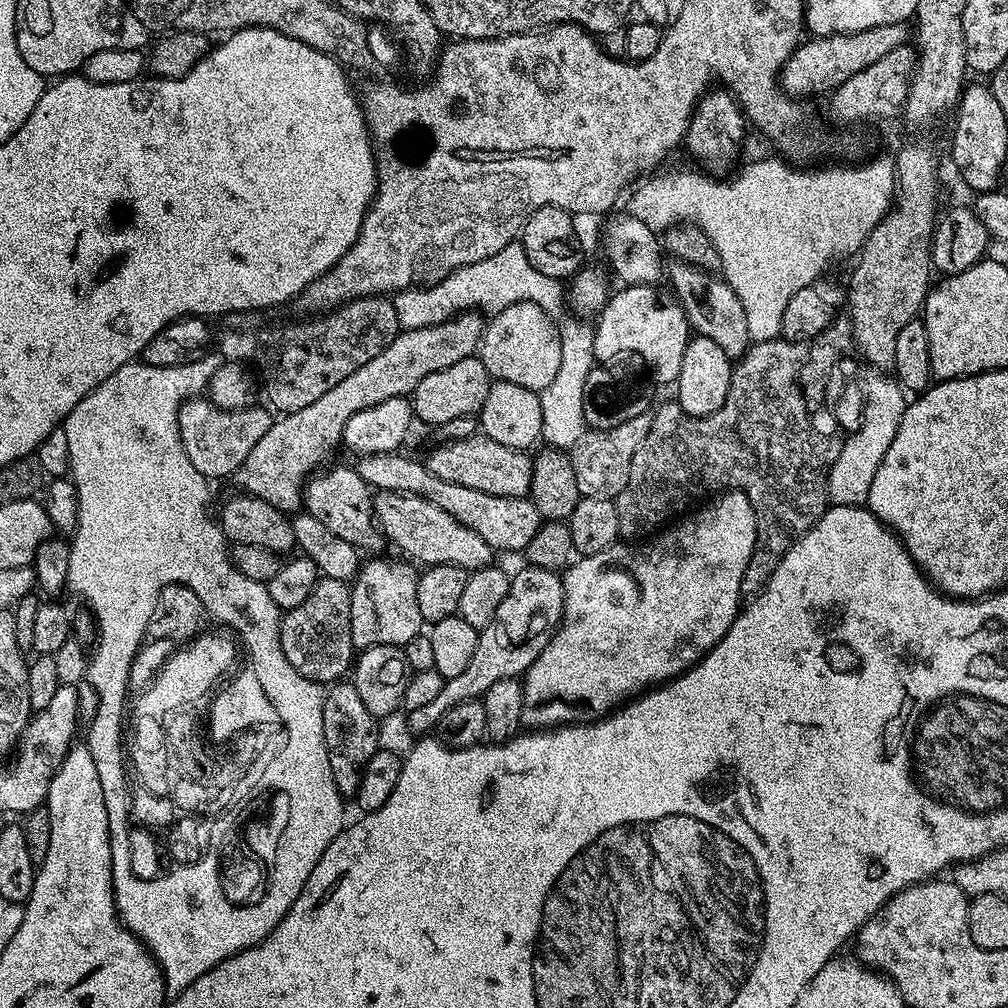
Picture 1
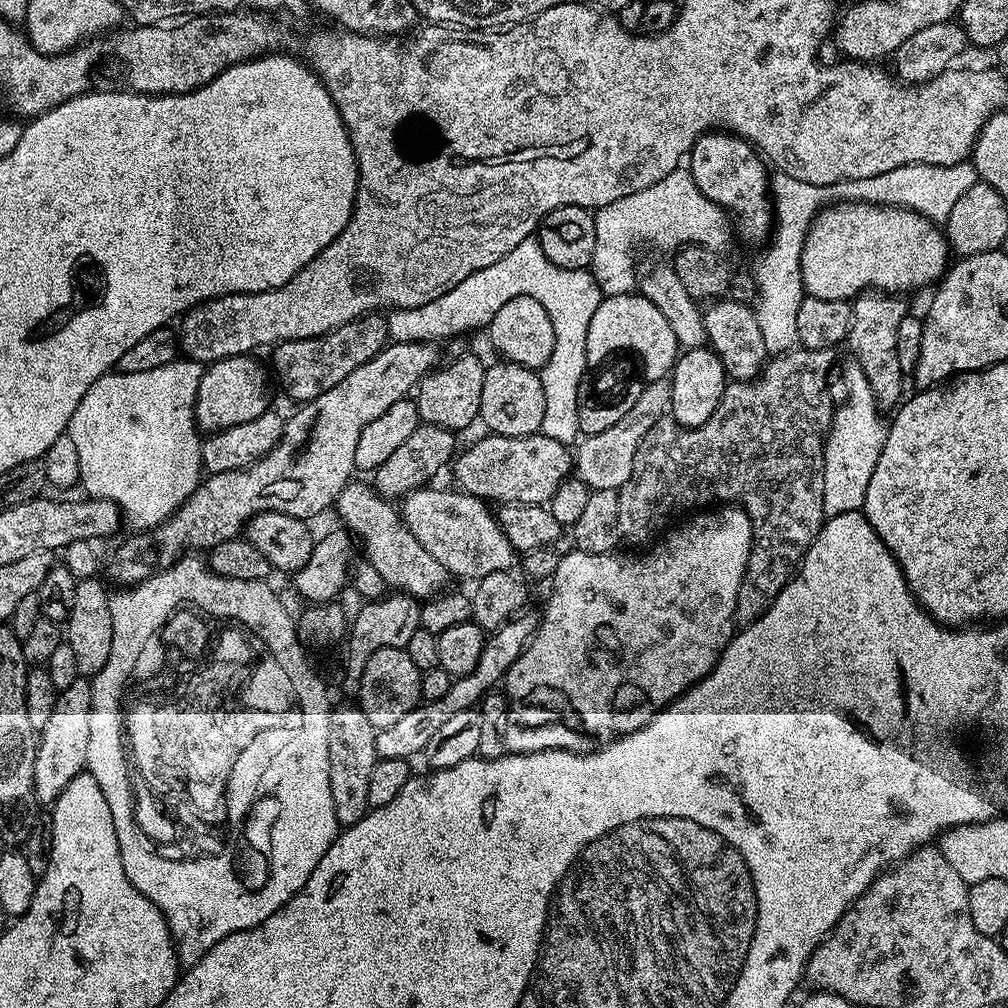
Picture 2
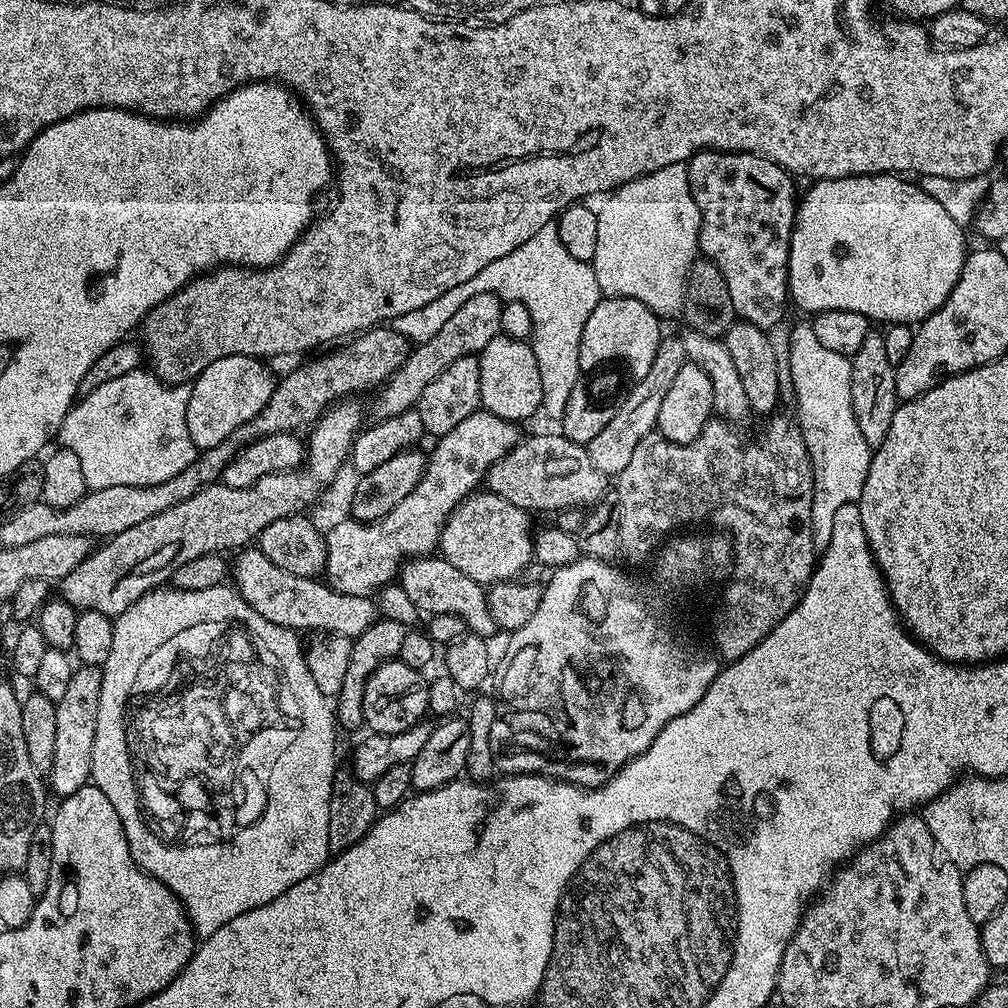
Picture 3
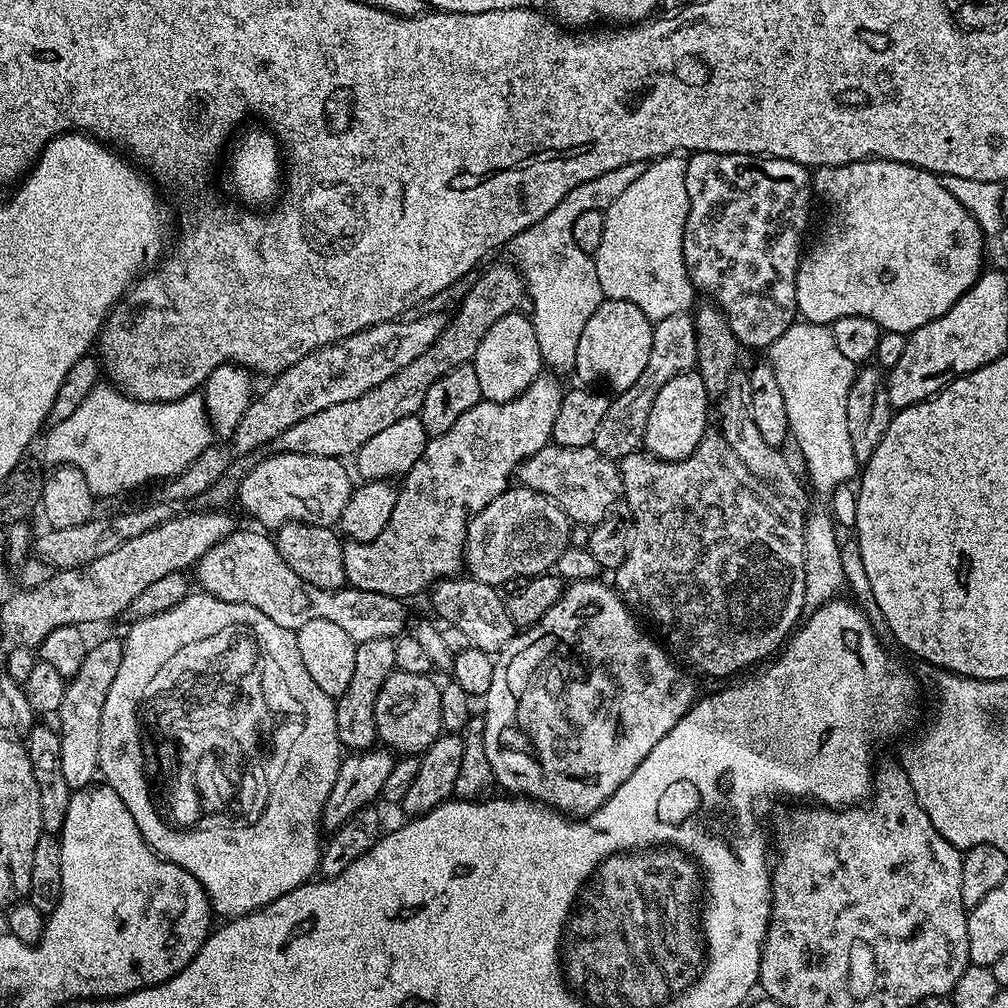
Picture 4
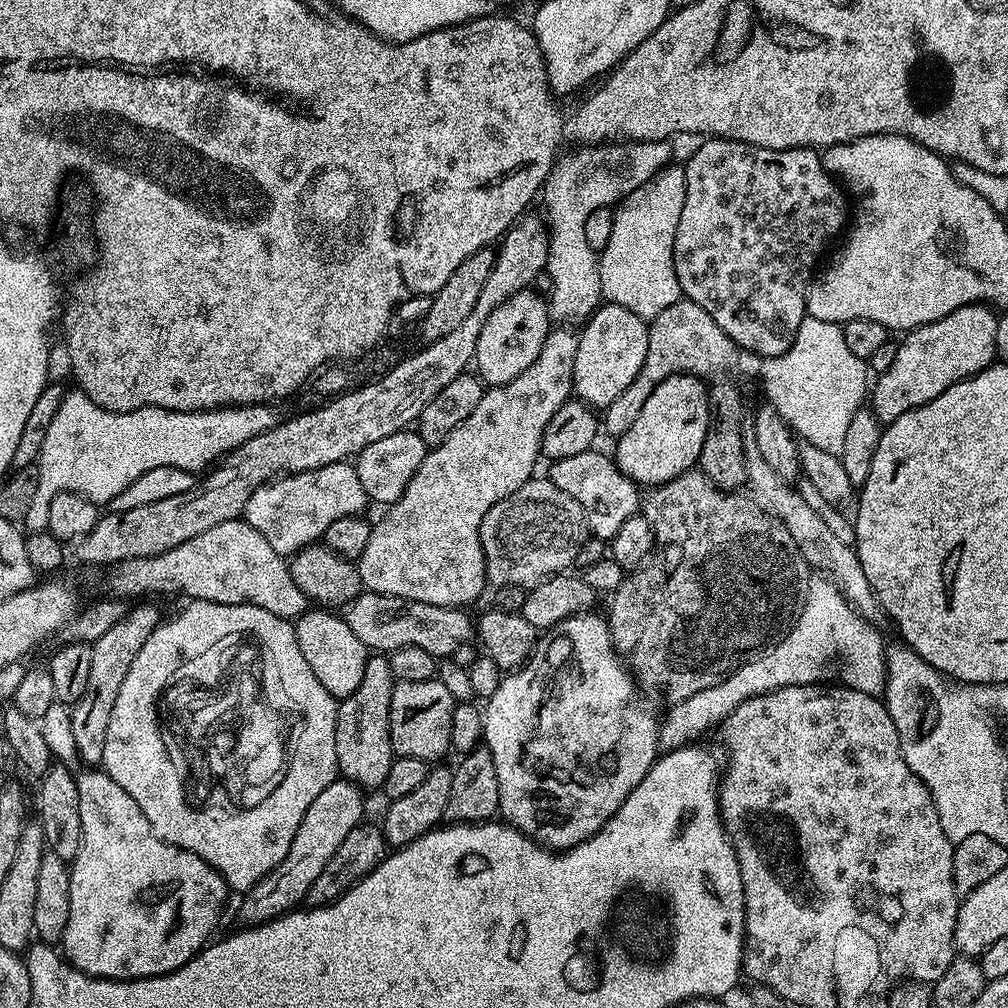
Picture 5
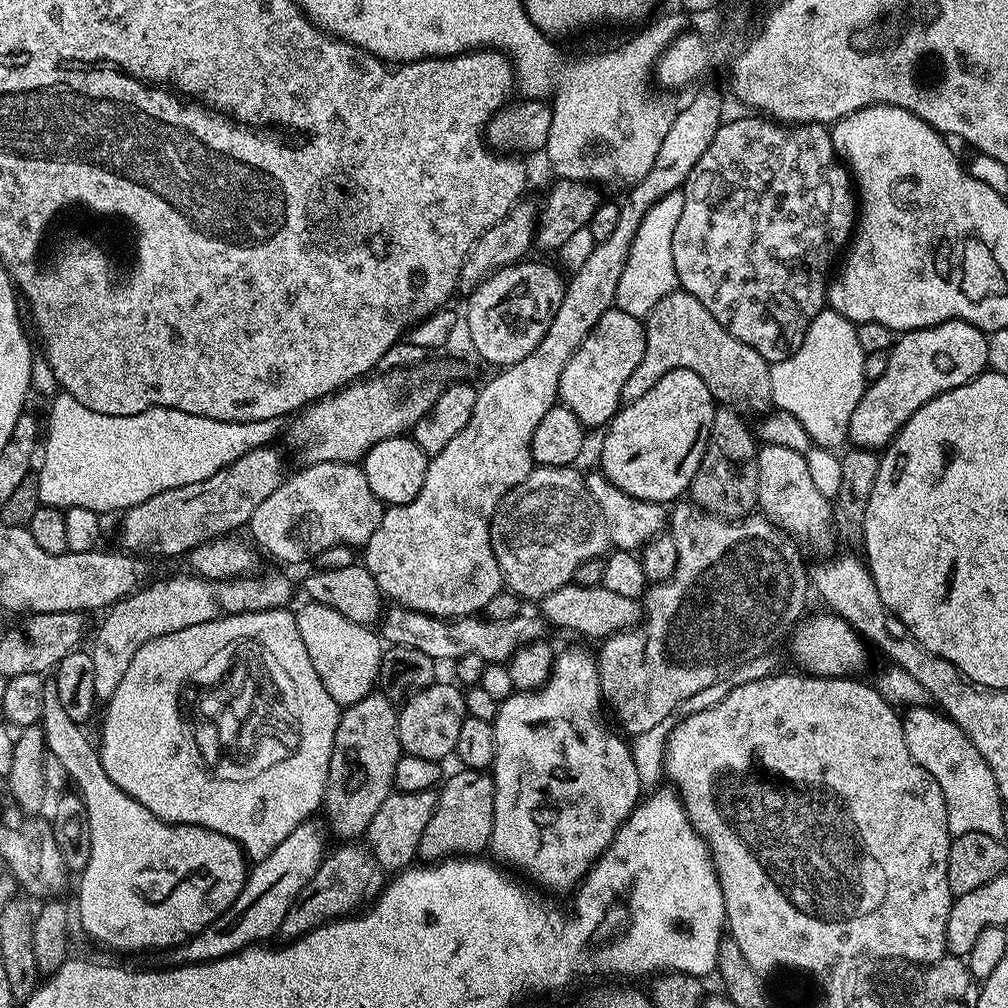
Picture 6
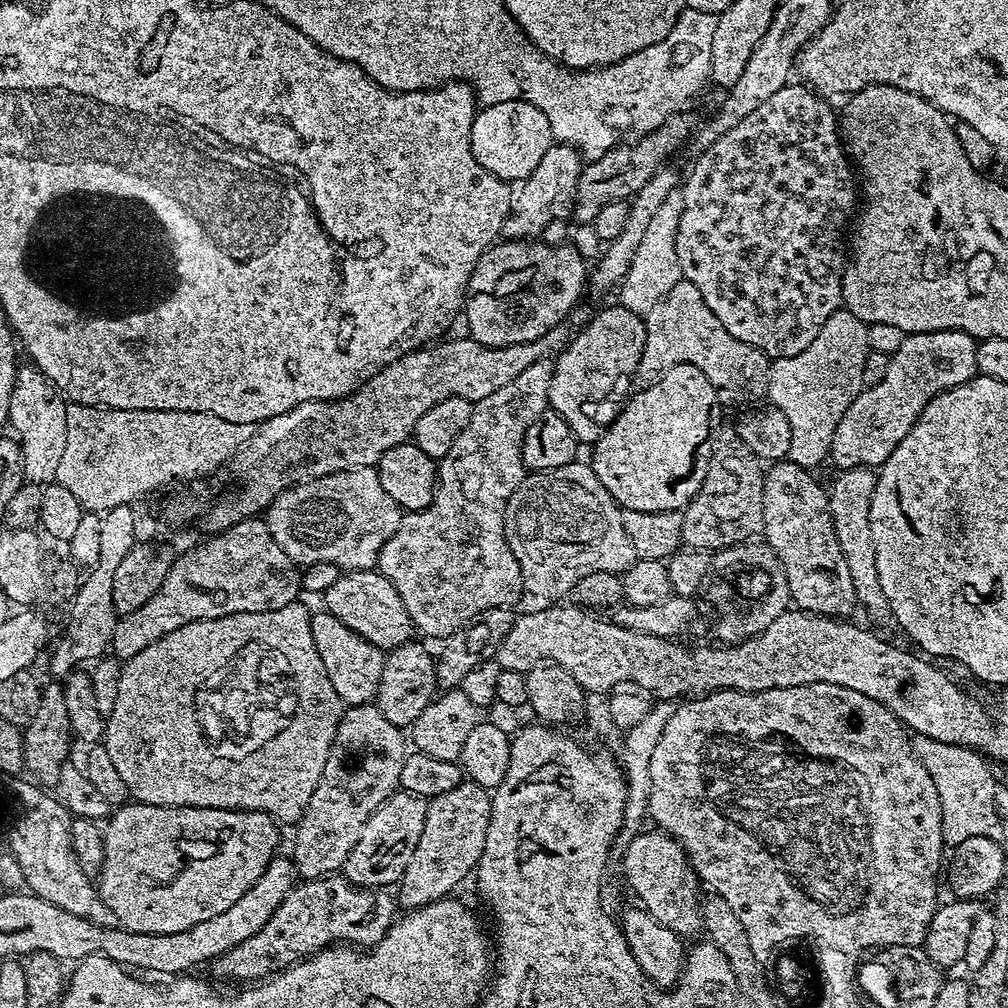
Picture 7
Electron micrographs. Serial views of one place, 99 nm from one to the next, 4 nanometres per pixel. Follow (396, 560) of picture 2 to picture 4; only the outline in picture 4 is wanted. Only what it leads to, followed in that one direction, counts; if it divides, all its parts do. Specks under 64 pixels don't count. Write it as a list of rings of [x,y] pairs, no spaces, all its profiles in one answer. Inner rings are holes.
[[[457,574],[449,576],[446,580],[438,580],[430,589],[432,608],[445,620],[443,623],[463,630],[466,638],[470,638],[472,647],[493,654],[505,648],[518,631],[508,613],[505,597],[500,597],[496,592],[499,591],[493,585],[473,580],[467,574]]]

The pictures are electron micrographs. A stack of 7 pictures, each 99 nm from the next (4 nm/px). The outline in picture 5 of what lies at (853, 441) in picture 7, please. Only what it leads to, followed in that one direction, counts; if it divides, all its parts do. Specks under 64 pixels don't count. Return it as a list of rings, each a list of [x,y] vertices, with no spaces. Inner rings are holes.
[[[967,304],[954,310],[946,318],[911,329],[905,335],[908,337],[897,343],[894,363],[890,365],[890,370],[881,372],[875,377],[870,388],[870,411],[879,418],[881,425],[887,426],[893,424],[898,418],[902,418],[902,414],[938,398],[938,394],[942,394],[960,380],[968,380],[971,376],[976,376],[983,368],[989,368],[997,359],[997,334],[997,313],[986,304]]]

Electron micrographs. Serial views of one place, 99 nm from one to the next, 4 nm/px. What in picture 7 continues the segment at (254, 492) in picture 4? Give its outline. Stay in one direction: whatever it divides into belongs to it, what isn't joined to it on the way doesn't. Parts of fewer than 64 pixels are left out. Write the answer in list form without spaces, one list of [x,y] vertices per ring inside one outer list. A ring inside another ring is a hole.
[[[351,468],[349,472],[335,472],[305,484],[288,488],[266,510],[266,523],[274,542],[298,566],[314,562],[330,562],[344,572],[367,572],[377,567],[382,546],[400,525],[401,508],[394,498],[382,490],[380,473],[376,468]]]

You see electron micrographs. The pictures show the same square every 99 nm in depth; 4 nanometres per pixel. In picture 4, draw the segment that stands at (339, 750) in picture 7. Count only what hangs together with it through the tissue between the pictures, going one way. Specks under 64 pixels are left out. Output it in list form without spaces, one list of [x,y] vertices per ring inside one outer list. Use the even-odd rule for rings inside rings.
[[[370,638],[370,642],[356,645],[354,672],[350,677],[350,684],[336,700],[338,738],[345,749],[367,750],[377,743],[374,702],[378,698],[378,690],[382,690],[382,682],[386,682],[386,678],[390,678],[390,674],[397,671],[394,662],[395,645],[395,639],[386,638]]]

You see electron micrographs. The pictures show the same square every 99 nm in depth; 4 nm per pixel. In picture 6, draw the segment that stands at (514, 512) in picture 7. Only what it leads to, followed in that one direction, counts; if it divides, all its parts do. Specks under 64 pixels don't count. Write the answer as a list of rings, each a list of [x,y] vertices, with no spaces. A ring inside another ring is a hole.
[[[533,467],[532,472],[520,483],[519,488],[511,488],[501,498],[496,513],[492,516],[490,542],[494,550],[494,558],[498,558],[500,573],[504,575],[504,584],[507,591],[515,592],[525,601],[539,602],[546,594],[558,590],[564,584],[572,583],[574,570],[578,570],[582,562],[599,560],[609,551],[610,541],[606,522],[594,498],[590,498],[588,487],[584,485],[584,476],[576,471],[575,467]]]

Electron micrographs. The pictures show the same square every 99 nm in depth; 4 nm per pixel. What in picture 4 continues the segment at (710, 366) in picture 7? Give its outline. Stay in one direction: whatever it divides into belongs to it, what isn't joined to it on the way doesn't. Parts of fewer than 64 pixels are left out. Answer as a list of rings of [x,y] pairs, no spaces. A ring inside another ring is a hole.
[[[683,312],[655,321],[650,342],[650,362],[646,362],[646,370],[638,374],[638,382],[634,382],[634,386],[609,399],[608,409],[602,417],[602,426],[598,426],[598,434],[594,434],[591,447],[598,449],[606,458],[617,462],[626,454],[637,451],[644,443],[650,406],[654,406],[658,390],[666,386],[670,378],[681,376],[683,372],[691,372],[695,368],[696,325],[693,317],[688,312]]]

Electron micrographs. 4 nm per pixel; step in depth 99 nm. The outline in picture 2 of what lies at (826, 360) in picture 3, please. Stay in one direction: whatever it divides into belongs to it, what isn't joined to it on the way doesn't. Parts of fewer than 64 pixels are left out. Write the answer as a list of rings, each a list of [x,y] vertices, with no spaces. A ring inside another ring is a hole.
[[[853,371],[852,393],[848,401],[840,409],[833,411],[824,437],[824,473],[822,473],[822,506],[825,517],[859,512],[863,509],[866,498],[866,486],[870,486],[870,474],[874,474],[874,466],[878,466],[878,454],[882,454],[882,446],[888,433],[885,421],[880,421],[881,411],[876,407],[876,399],[862,373]]]

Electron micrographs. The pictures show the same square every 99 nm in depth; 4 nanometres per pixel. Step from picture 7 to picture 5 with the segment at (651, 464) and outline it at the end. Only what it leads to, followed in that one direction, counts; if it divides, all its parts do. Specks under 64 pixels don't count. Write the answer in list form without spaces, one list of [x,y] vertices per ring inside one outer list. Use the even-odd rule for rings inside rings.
[[[671,376],[657,384],[638,418],[615,441],[614,459],[638,486],[665,484],[695,469],[708,429],[708,388],[698,376]]]

